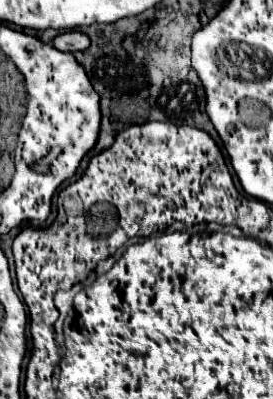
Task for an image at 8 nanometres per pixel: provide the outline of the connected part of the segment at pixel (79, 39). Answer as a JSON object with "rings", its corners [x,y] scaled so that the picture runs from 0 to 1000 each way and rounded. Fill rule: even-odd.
{"rings":[[[245,78],[245,83],[209,88],[187,108],[194,108],[194,118],[216,123],[216,128],[253,128],[253,133],[267,133],[267,128],[304,128],[304,123],[319,123],[333,103],[326,103],[326,93],[319,93],[311,83],[297,83],[297,78]]]}

